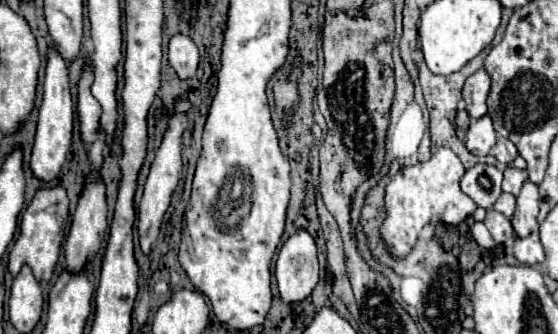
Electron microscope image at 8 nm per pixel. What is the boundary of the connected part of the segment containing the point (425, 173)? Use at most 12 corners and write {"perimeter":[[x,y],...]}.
{"perimeter":[[450,148],[386,186],[382,238],[406,256],[438,216],[460,224],[476,204]]}

